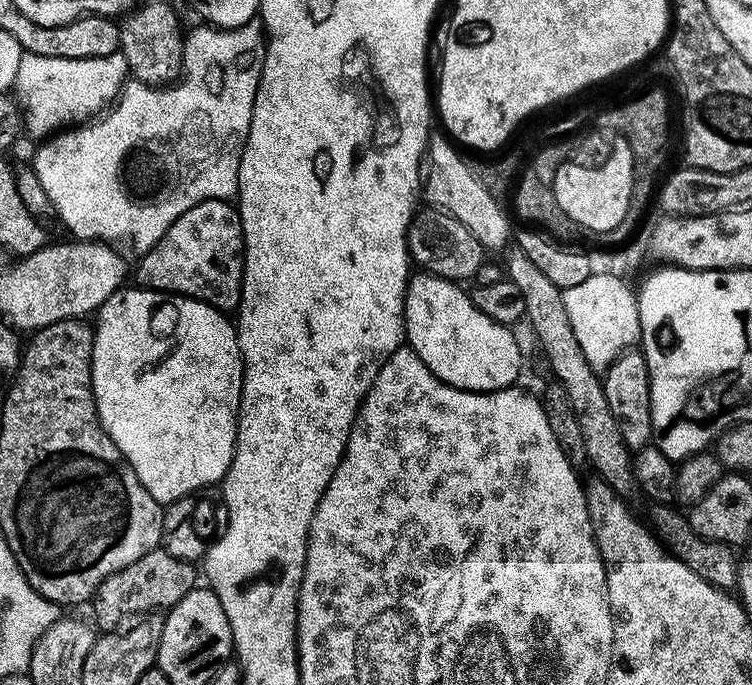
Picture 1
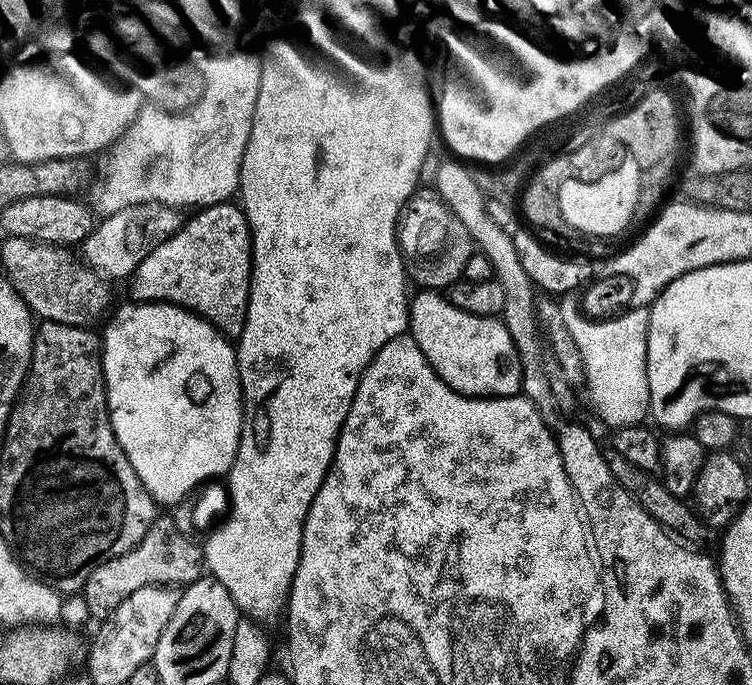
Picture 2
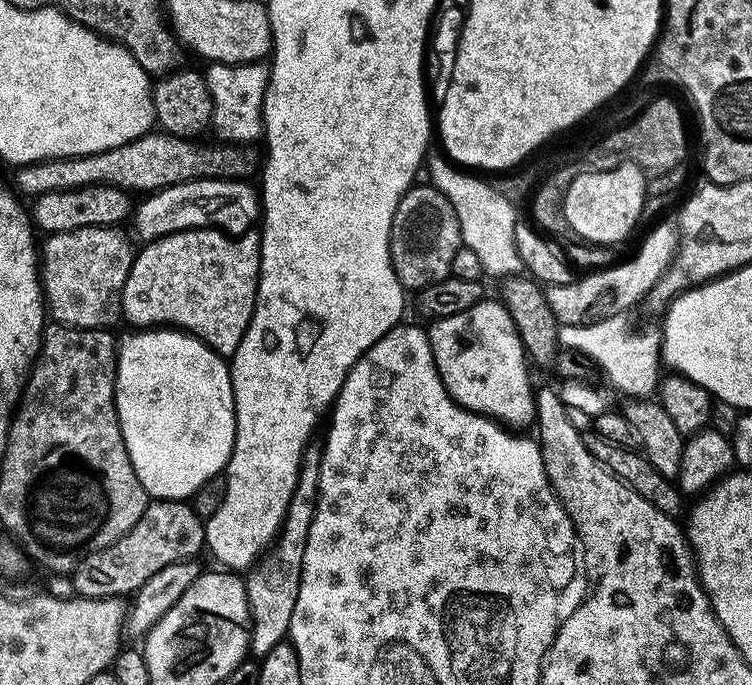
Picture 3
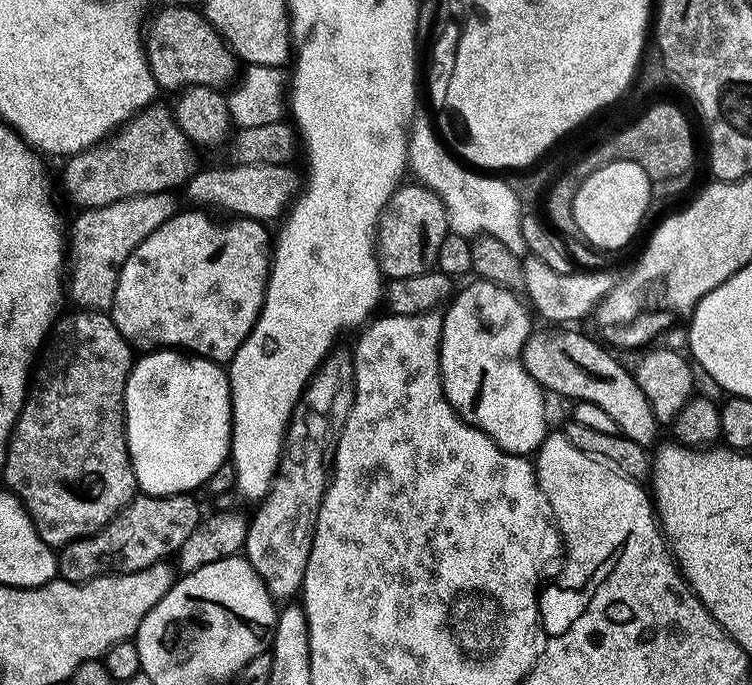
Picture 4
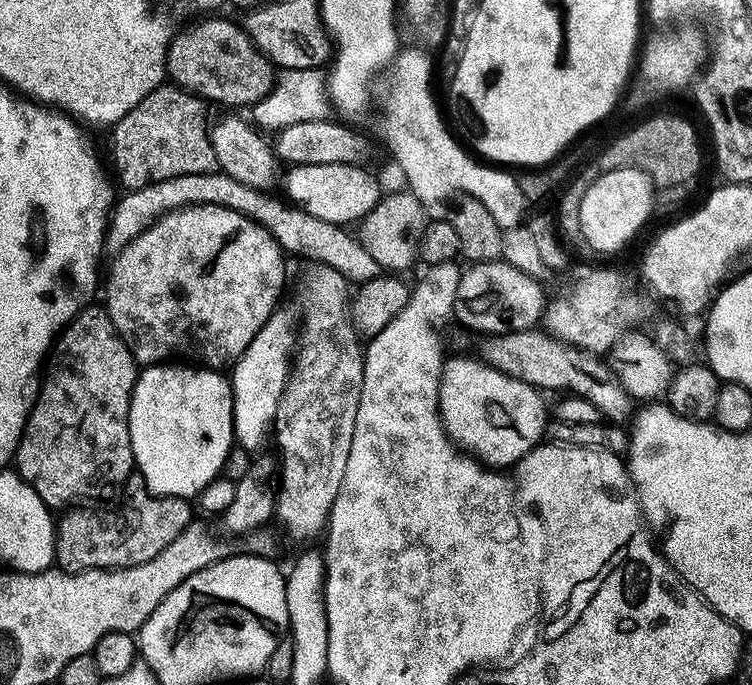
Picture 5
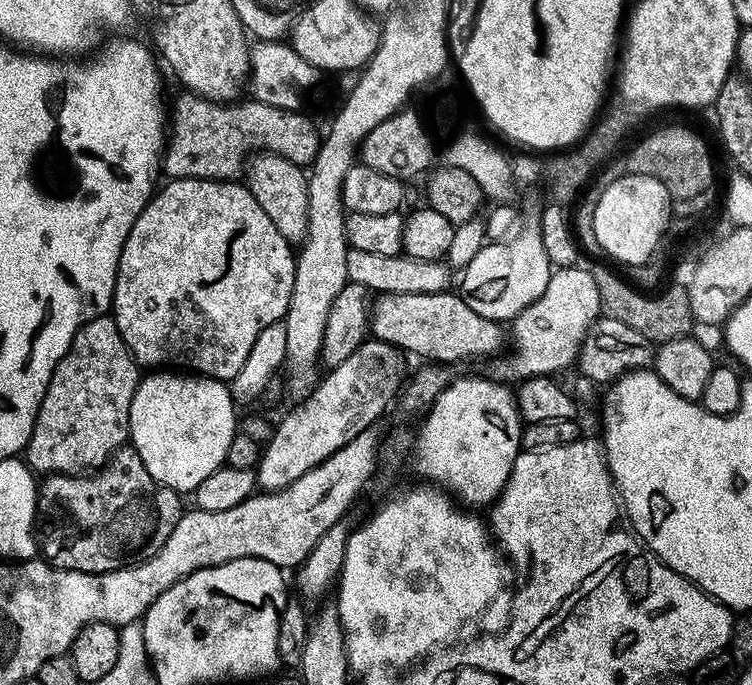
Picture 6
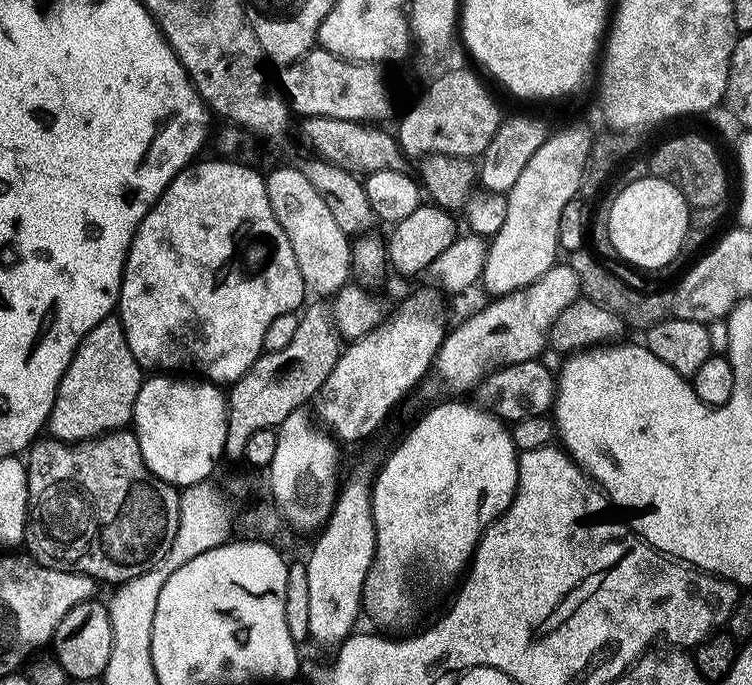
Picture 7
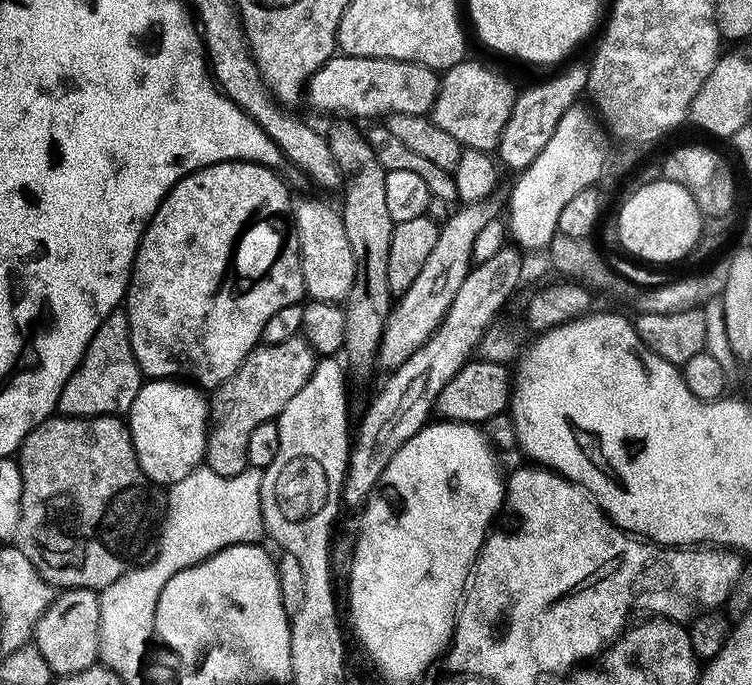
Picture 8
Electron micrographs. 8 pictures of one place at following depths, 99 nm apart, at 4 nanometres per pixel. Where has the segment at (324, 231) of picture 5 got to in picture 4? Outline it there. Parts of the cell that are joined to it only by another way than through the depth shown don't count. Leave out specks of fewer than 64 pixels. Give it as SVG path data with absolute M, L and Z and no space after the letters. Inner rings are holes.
M164 191L154 193L144 193L141 196L122 198L112 205L104 205L101 208L83 209L73 224L70 224L70 300L77 309L90 312L108 312L114 302L114 290L118 290L118 278L126 258L136 247L141 244L158 226L162 226L170 217L176 215L178 205L176 205L175 191Z

